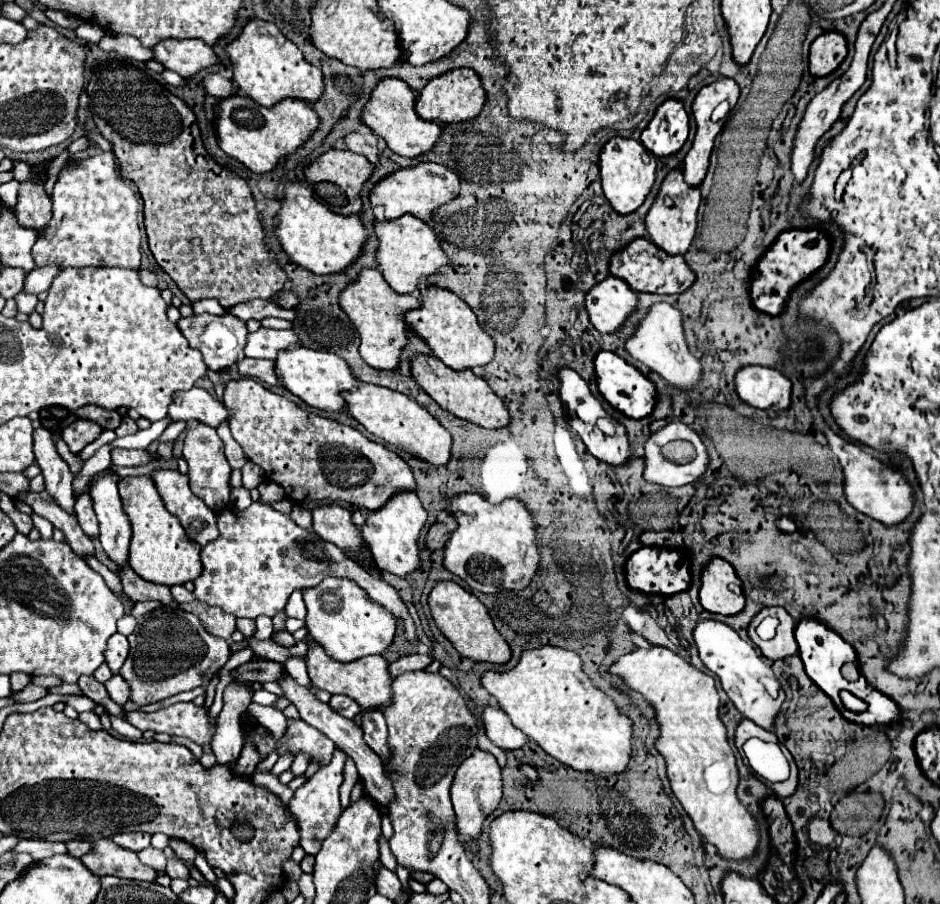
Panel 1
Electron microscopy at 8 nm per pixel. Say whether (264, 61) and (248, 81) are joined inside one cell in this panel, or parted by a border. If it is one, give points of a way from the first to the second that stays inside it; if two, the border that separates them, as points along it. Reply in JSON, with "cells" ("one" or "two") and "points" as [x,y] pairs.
{"cells":"one","points":[[253,71],[249,80]]}

